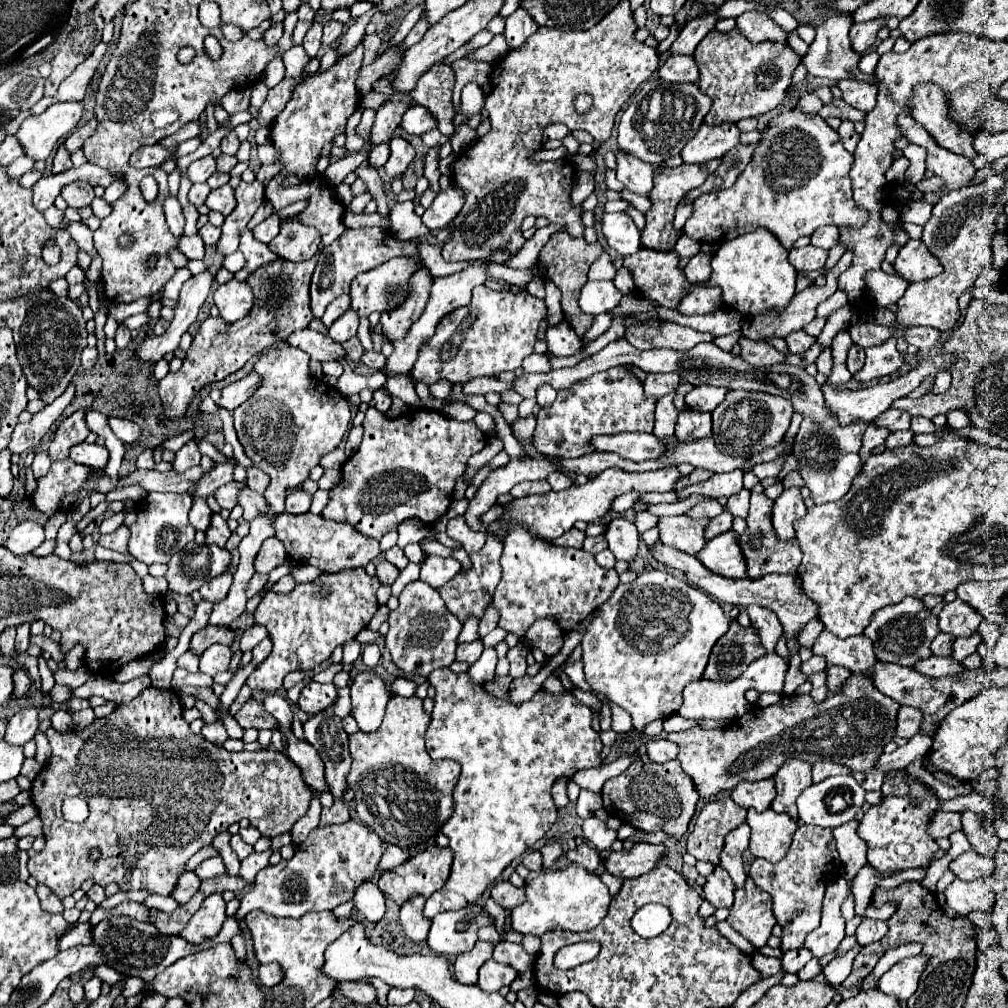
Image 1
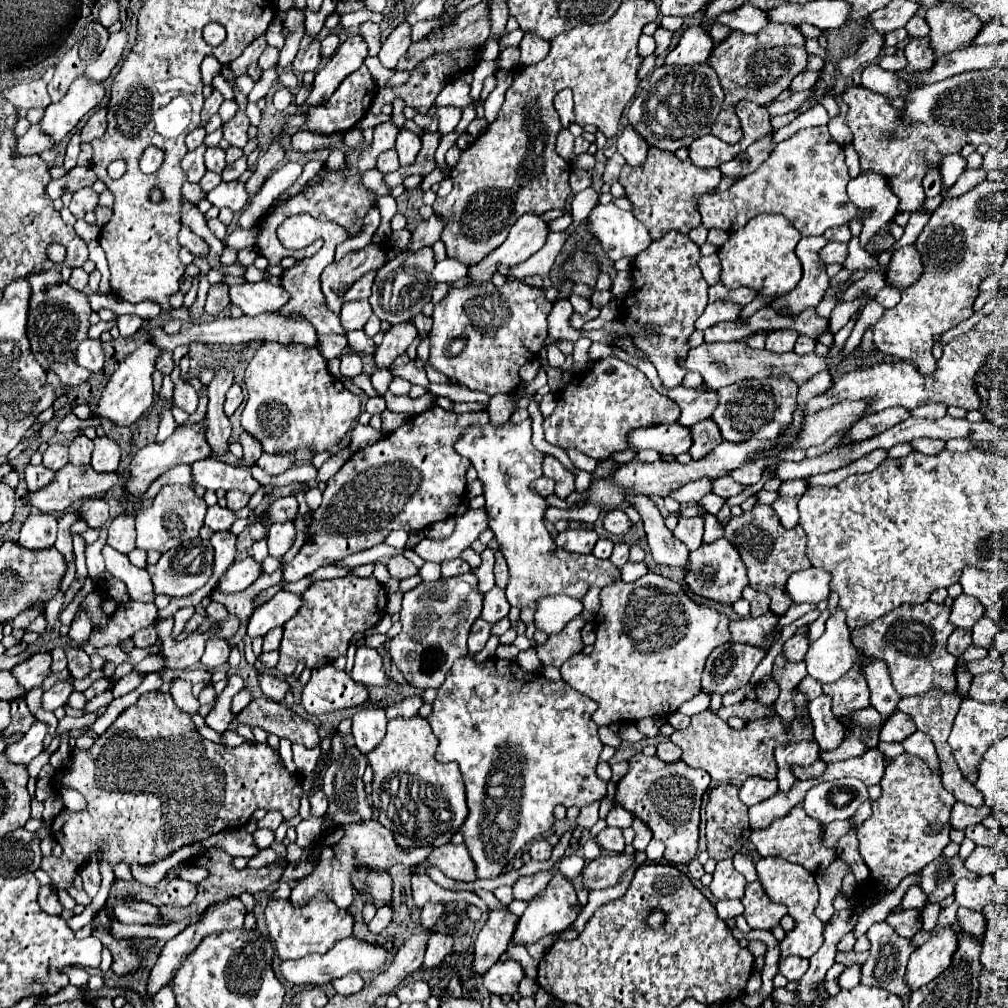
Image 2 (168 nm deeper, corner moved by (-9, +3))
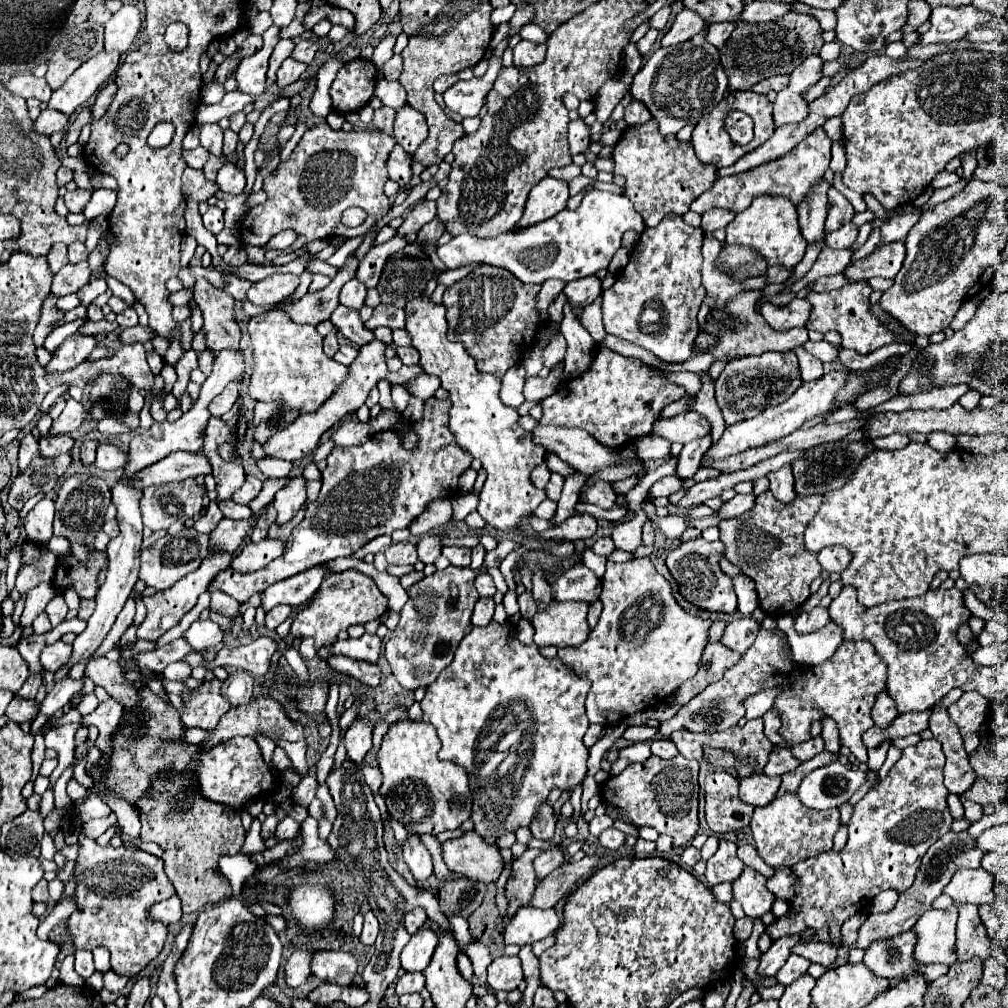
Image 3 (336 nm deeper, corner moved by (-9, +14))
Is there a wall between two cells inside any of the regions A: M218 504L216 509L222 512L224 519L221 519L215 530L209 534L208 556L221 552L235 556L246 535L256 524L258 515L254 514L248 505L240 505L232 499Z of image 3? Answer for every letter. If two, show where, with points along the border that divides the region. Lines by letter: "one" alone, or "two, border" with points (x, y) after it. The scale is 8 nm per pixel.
A: two, border (254, 514), (246, 519), (224, 518)

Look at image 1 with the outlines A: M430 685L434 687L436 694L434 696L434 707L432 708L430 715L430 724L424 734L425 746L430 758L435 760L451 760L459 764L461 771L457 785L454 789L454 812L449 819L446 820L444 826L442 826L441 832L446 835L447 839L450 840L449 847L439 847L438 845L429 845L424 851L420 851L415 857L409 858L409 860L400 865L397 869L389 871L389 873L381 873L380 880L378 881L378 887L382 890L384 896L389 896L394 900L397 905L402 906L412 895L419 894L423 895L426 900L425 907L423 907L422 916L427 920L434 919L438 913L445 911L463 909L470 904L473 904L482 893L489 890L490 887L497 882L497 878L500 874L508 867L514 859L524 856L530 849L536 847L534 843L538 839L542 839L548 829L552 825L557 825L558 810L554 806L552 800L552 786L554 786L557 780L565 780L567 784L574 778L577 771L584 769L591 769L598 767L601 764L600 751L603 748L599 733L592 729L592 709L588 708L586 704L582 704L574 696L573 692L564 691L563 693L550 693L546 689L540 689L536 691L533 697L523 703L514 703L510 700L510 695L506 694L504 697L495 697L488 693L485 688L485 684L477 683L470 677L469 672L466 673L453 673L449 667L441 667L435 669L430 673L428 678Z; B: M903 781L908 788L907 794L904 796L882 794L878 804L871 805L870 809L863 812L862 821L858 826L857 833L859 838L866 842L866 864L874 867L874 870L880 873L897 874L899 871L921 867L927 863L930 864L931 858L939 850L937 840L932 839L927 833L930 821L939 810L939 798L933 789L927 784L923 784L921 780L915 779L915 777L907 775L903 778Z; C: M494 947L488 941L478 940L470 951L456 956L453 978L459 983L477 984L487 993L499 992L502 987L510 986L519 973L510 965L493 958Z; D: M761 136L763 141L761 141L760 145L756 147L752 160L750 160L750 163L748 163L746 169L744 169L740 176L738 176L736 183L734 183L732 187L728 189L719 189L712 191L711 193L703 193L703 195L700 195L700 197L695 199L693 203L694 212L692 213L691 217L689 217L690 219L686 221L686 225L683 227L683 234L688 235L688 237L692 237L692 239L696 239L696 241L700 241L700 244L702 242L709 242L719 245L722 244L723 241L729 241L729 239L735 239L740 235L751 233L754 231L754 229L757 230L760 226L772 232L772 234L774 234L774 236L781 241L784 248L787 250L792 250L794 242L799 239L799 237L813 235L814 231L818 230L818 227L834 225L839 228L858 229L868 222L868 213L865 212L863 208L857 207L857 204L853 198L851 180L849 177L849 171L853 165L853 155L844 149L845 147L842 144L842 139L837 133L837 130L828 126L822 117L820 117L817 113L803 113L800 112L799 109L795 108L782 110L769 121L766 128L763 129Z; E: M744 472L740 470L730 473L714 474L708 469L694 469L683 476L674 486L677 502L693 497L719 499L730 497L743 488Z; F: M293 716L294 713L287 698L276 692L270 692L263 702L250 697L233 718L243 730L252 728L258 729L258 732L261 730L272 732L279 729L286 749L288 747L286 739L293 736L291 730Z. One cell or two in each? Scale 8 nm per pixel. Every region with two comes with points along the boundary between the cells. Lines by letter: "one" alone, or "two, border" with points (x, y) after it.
A: two, border (449, 845), (453, 853), (449, 875), (441, 888), (427, 898)
B: one
C: two, border (492, 958), (486, 960), (479, 967), (477, 983)
D: one
E: two, border (714, 474), (705, 480), (688, 486), (682, 486), (675, 491)
F: two, border (263, 702), (263, 706), (277, 720), (279, 728)

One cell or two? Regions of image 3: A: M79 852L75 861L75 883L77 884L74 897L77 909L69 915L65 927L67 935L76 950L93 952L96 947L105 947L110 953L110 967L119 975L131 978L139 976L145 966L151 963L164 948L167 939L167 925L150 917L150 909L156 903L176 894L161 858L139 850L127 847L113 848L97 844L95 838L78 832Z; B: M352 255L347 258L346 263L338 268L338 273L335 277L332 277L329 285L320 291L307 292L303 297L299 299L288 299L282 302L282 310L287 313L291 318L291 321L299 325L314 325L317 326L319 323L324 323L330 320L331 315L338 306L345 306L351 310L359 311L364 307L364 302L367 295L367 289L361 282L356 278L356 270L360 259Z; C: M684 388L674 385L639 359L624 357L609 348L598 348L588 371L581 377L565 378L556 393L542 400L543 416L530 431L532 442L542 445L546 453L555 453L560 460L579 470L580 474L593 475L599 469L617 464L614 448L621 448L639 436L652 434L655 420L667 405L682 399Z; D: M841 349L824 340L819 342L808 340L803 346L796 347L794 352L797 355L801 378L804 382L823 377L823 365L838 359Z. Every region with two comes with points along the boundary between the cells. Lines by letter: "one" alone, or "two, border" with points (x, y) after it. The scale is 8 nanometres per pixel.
A: one
B: two, border (355, 278), (352, 277), (338, 292), (340, 305)
C: two, border (539, 424), (558, 424), (583, 428), (601, 443), (612, 449)
D: two, border (802, 347), (813, 355), (823, 364)

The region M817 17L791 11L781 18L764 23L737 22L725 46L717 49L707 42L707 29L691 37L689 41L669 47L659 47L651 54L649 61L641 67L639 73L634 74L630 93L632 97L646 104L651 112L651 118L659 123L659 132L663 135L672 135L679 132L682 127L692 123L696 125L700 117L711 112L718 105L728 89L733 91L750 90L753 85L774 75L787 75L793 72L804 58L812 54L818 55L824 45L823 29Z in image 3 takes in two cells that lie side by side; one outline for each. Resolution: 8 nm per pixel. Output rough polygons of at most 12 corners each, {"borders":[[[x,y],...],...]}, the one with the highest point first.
{"borders":[[[791,11],[737,22],[720,49],[728,89],[750,90],[818,55],[824,31]],[[707,29],[659,47],[630,93],[663,135],[720,103],[728,77]]]}

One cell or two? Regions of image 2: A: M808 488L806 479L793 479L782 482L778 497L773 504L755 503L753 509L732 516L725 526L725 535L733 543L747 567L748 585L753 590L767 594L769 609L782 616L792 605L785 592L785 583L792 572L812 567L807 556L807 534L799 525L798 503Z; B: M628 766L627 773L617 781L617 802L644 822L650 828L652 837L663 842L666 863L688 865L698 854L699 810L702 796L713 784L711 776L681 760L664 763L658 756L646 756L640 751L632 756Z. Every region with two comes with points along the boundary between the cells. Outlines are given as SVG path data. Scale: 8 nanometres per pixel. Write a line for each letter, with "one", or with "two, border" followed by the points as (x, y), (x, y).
A: two, border (770, 504), (778, 520), (785, 527), (790, 529), (797, 526)
B: one

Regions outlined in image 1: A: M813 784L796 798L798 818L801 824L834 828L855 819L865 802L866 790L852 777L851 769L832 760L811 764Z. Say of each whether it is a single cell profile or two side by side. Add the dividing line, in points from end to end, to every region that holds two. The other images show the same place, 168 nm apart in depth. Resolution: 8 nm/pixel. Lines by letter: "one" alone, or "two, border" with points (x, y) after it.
A: two, border (850, 774), (835, 774), (813, 784)

